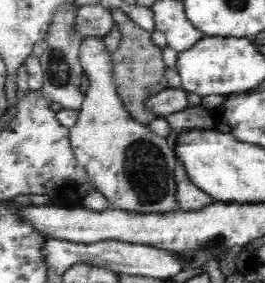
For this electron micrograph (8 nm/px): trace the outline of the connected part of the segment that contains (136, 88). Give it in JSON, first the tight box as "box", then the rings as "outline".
{"box":[111,19,168,125],"outline":[[[122,19],[118,23],[122,39],[132,39],[132,41],[120,41],[118,49],[111,53],[113,80],[115,81],[116,92],[123,101],[127,112],[131,114],[136,121],[144,125],[152,123],[157,117],[152,115],[144,108],[144,101],[160,90],[168,88],[167,78],[164,77],[164,68],[166,65],[162,60],[162,49],[152,43],[151,34],[136,25],[134,21]]]}

